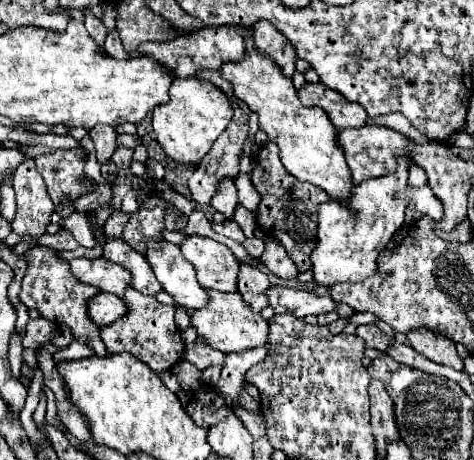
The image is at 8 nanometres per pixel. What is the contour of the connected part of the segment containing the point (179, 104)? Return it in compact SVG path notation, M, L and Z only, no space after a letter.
M178 77L170 87L170 101L154 109L152 127L158 143L162 145L170 159L174 159L180 165L192 165L198 163L210 151L212 143L218 139L218 135L222 135L230 119L232 119L230 101L218 87L196 77L186 79Z

